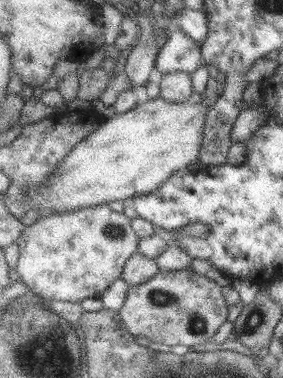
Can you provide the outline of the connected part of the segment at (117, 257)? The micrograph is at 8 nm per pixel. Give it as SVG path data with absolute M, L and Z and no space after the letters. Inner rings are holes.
M105 204L81 208L77 211L51 214L27 225L19 243L17 272L21 281L43 299L70 301L81 304L89 297L103 298L104 291L123 277L129 259L139 252L140 237L131 227L131 218L125 211L113 211Z

